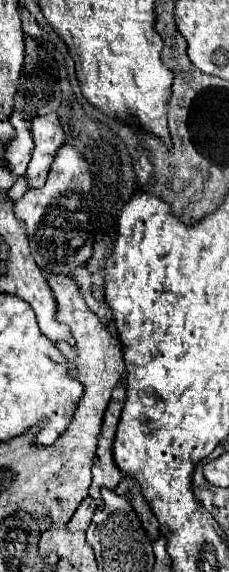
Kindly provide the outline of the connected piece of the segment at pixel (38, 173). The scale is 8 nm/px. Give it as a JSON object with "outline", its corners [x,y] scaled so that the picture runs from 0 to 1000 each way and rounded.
{"outline":[[[249,201],[153,205],[135,212],[135,229],[153,243],[153,260],[109,306],[127,313],[127,327],[188,327],[205,302],[223,295],[231,274],[284,247],[284,233]]]}

